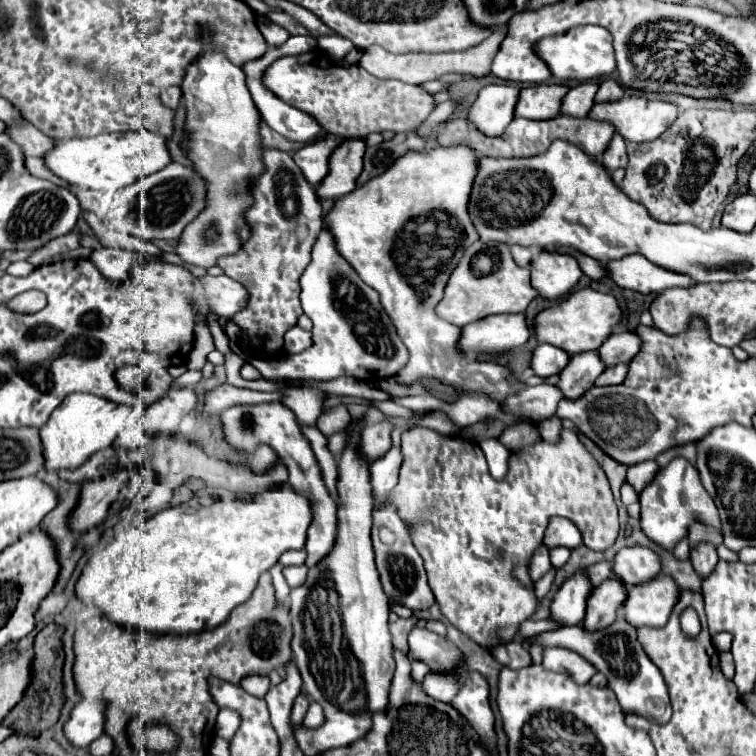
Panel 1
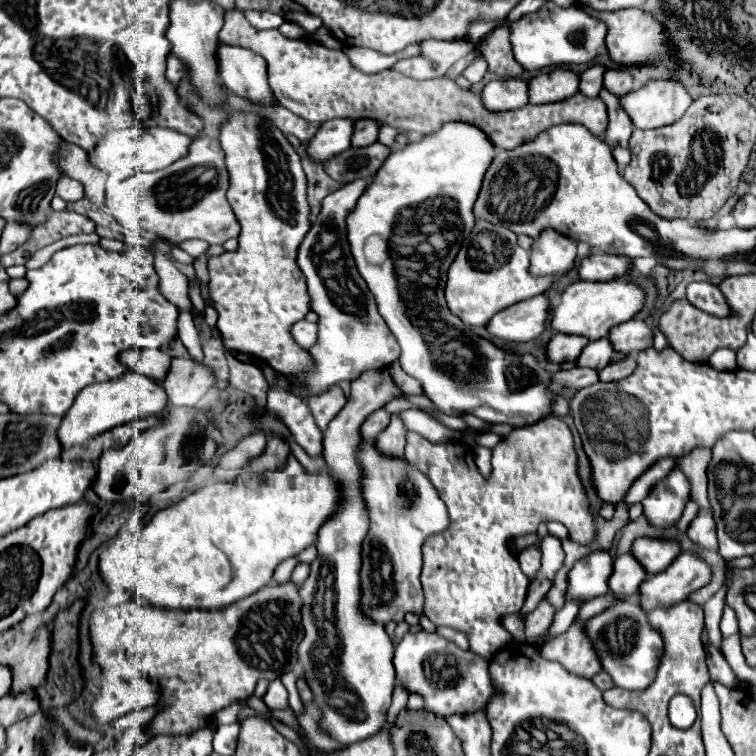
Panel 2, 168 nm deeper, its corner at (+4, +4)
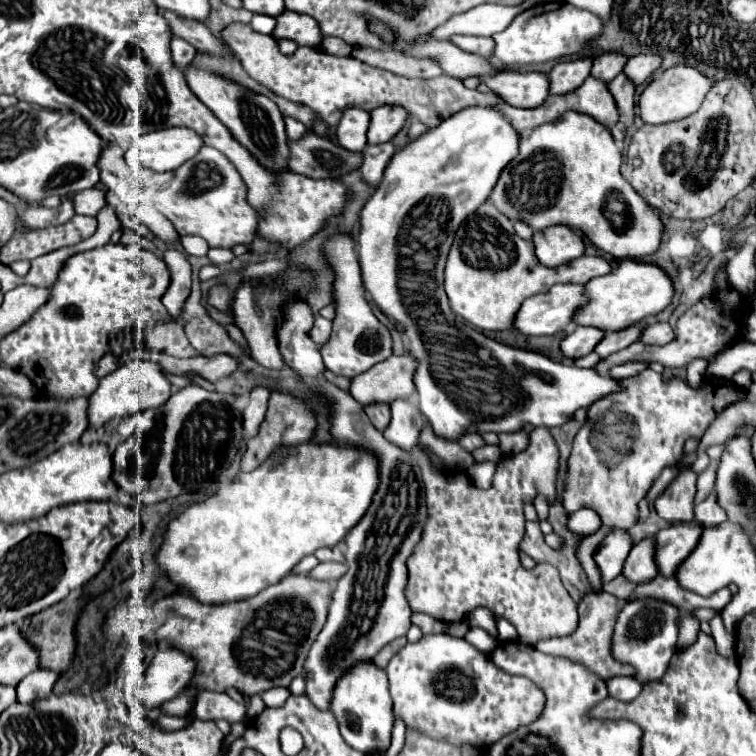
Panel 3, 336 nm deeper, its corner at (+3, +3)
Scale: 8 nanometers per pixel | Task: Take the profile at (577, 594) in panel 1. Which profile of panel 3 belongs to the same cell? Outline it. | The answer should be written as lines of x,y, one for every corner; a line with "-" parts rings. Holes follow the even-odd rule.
613,528
603,538
603,542
599,544
599,548
595,552
595,562
601,570
603,582
609,582
609,580
613,580
615,576
621,574
625,558
627,558
631,548
633,548
633,540
631,540
627,530

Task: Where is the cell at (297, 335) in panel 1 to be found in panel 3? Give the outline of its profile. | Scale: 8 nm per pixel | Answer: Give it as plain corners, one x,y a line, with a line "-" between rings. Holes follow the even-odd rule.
321,316
315,318
315,324
313,324
313,328
311,328
311,338
313,338
313,342
315,342
317,346
323,346
323,344
329,340
329,336
331,336
331,326
333,326
331,320
321,318

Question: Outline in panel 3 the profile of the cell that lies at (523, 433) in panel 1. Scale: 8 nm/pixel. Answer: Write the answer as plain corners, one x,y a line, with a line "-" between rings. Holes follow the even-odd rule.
489,444
483,446
483,448
479,448
479,450
475,450
473,456
475,456
477,462
493,462
493,464
497,464
503,458
499,446
489,446

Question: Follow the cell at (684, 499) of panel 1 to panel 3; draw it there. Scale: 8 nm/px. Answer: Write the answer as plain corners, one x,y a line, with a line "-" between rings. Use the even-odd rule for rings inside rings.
687,468
683,470
669,488
655,500
657,514
667,522
689,522
693,520
693,498
695,498
697,474

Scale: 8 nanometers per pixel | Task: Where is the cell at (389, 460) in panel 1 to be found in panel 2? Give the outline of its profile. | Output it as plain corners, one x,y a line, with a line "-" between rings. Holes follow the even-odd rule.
392,415
390,425
376,437
376,449
380,449
384,457
400,457
406,445
404,435
406,435
406,429
402,421
398,419
398,415

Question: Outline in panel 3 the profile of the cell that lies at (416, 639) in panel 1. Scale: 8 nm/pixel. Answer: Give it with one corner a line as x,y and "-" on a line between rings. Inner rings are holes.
429,634
415,644
405,644
391,658
385,672
389,678
393,712
405,722
407,730
417,730
431,738
445,740
457,748
471,744
479,750
487,750
517,728
533,724
545,708
545,694
537,684
525,676
513,676
499,670
487,654
475,650
463,638
453,638
449,634

